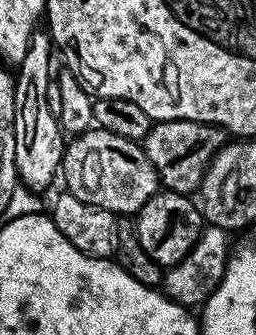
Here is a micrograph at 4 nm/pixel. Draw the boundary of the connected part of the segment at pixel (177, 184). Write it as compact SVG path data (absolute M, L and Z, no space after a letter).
M164 120L151 125L148 136L142 138L140 145L148 160L152 160L152 168L156 168L158 181L165 189L193 195L201 191L208 164L227 141L227 131L221 126L212 125L211 122Z

